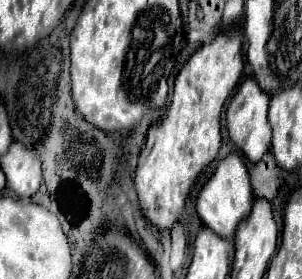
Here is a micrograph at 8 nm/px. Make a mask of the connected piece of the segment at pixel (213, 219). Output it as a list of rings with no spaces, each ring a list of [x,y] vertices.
[[[229,154],[219,162],[215,174],[207,180],[197,198],[197,212],[207,228],[211,228],[217,236],[231,240],[237,232],[237,226],[251,214],[251,204],[255,196],[249,182],[249,172],[245,162],[237,154]]]

